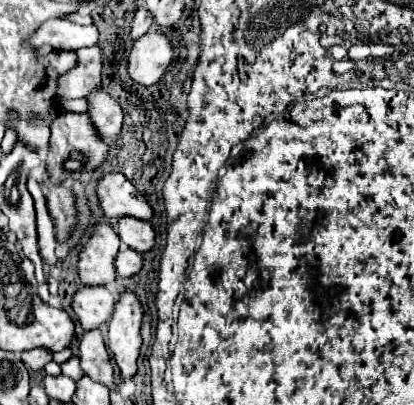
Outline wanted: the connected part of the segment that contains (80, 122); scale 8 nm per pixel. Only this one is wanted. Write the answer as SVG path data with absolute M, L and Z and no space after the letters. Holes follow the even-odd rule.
M60 113L52 125L50 125L50 147L48 147L48 155L46 155L46 171L50 175L52 183L64 183L68 179L84 179L90 171L94 171L106 157L108 153L108 145L96 137L96 131L92 131L92 123L84 113ZM72 153L80 153L80 169L76 171L66 171L64 163L72 157Z

